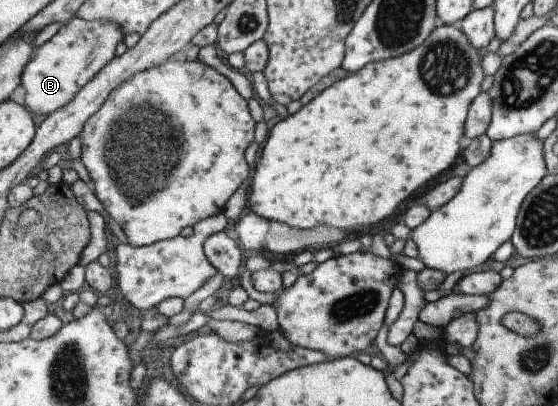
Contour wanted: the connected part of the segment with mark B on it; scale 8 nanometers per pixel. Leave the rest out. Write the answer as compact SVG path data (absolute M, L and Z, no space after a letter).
M75 16L62 25L59 33L37 49L35 59L27 64L22 75L25 101L31 111L51 115L64 108L75 96L115 59L115 49L123 41L122 25L114 21L93 20Z

